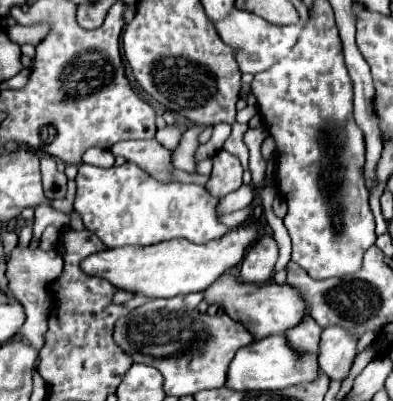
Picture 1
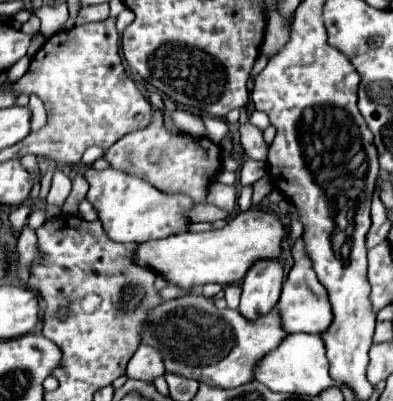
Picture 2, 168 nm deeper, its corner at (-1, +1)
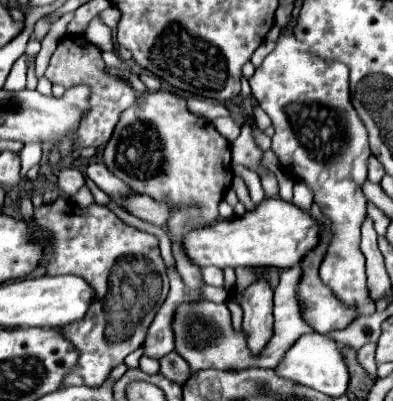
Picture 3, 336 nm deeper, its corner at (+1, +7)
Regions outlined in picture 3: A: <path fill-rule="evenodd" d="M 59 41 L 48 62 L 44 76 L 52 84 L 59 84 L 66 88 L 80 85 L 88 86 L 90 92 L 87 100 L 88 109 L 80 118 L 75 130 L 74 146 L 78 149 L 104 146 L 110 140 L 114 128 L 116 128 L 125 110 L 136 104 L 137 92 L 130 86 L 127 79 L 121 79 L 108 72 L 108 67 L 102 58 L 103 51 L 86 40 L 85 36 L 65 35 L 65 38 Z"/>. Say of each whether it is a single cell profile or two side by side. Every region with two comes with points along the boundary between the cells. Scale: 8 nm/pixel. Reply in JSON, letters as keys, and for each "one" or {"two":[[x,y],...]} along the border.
{"A":"one"}

